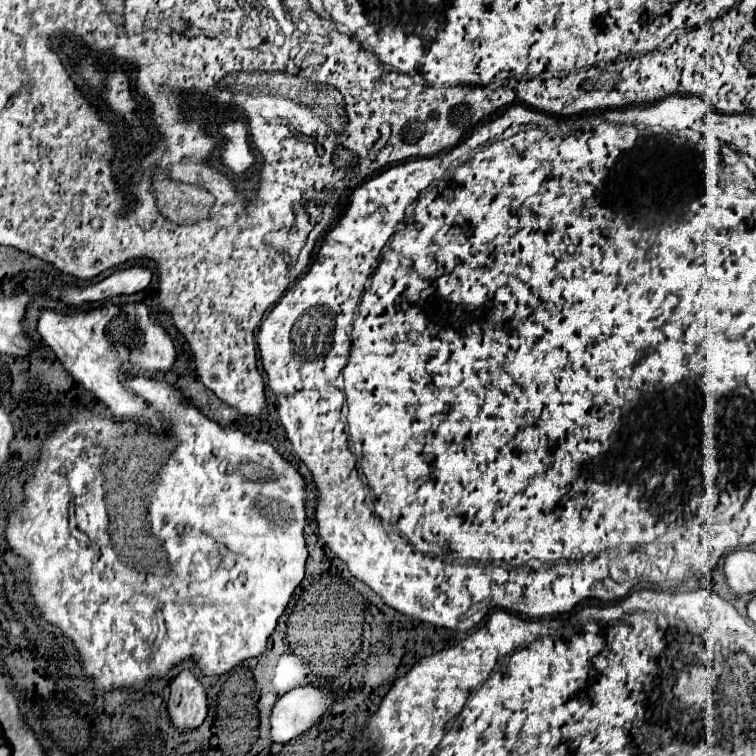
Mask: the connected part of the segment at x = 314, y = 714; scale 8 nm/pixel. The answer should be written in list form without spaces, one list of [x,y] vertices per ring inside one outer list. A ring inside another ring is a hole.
[[[304,685],[282,695],[270,715],[270,741],[288,743],[316,725],[332,707],[334,693],[318,685]]]

